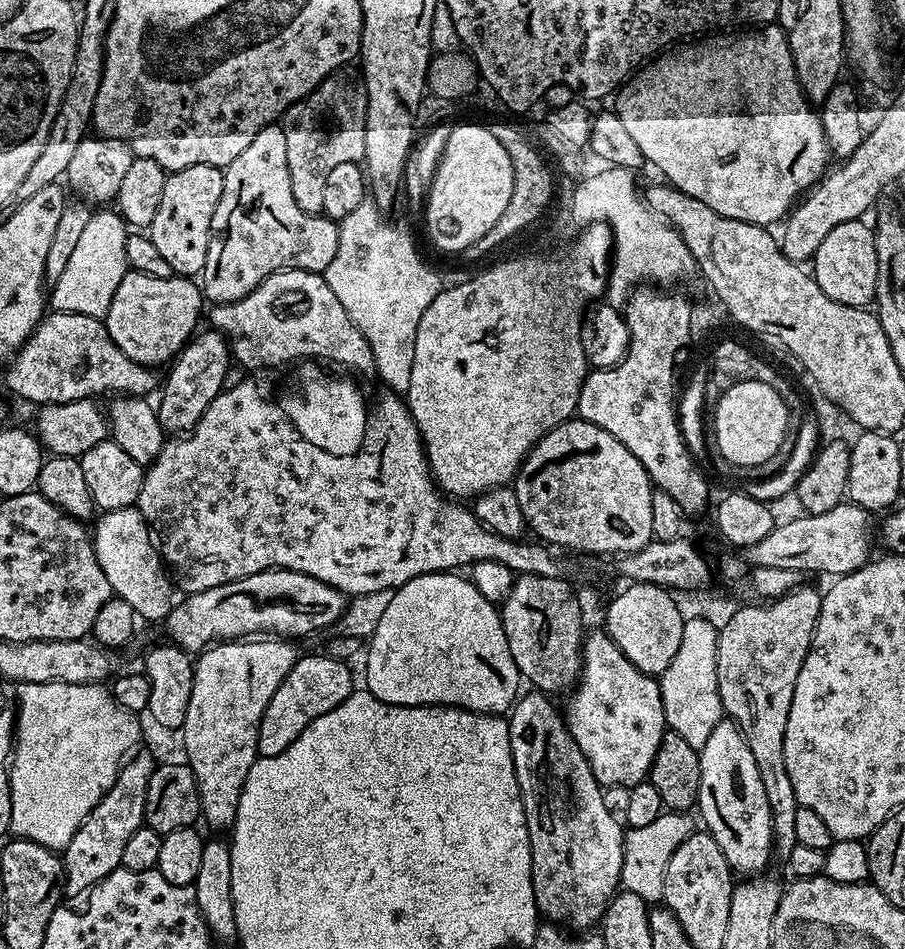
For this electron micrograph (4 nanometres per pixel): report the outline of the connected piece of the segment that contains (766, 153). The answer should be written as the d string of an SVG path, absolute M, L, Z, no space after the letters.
M773 22L757 27L755 30L737 32L740 32L737 36L708 34L703 38L681 43L679 46L657 55L651 62L645 63L619 89L618 95L615 97L617 100L614 111L620 116L623 125L626 126L627 133L634 138L635 145L644 155L645 161L649 165L652 163L664 175L661 177L673 188L677 188L679 192L690 194L690 198L698 198L698 202L706 202L706 206L710 206L710 210L714 210L726 218L734 218L738 222L772 226L775 220L777 222L783 221L797 201L825 175L826 169L829 167L830 153L822 130L820 113L813 107L808 97L800 91L800 83L796 77L794 62L784 29L780 27L779 23Z

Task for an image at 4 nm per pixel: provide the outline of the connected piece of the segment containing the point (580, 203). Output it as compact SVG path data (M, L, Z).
M601 167L600 171L583 175L575 183L570 200L570 220L576 228L589 222L607 222L611 226L613 259L610 264L605 303L621 309L631 290L643 284L668 286L695 269L693 256L676 229L657 217L635 190L635 175L624 168Z

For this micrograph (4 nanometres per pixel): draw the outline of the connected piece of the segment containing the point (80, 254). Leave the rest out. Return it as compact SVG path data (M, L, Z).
M93 211L92 217L79 236L78 246L71 252L70 262L56 284L50 288L50 304L57 312L86 314L107 317L110 302L114 302L114 290L130 271L126 254L126 242L130 233L129 225L119 211Z

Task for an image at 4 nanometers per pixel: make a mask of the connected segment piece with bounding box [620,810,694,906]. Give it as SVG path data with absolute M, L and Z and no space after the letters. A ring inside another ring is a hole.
M665 810L658 818L654 818L654 822L625 831L620 871L623 891L638 894L638 898L642 898L649 906L659 905L663 901L666 866L670 866L674 850L678 850L678 846L682 846L682 842L686 842L686 838L690 838L694 831L690 817L688 812Z

